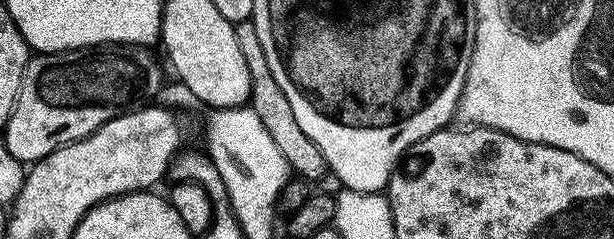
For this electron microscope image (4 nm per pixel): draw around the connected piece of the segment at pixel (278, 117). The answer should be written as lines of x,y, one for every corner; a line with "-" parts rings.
248,22
238,25
237,46
241,46
241,54
245,54
245,62
249,66
251,79
250,111
261,120
265,130
273,138
274,145
283,155
286,167
295,172
324,172
328,171
327,159
317,150
313,138
301,130
297,122
297,114
293,114
293,106
289,106
289,98
285,98
285,90
277,86
277,78
273,78
273,70
269,70
269,58
265,58
265,46
261,46
261,38
257,34
254,23

